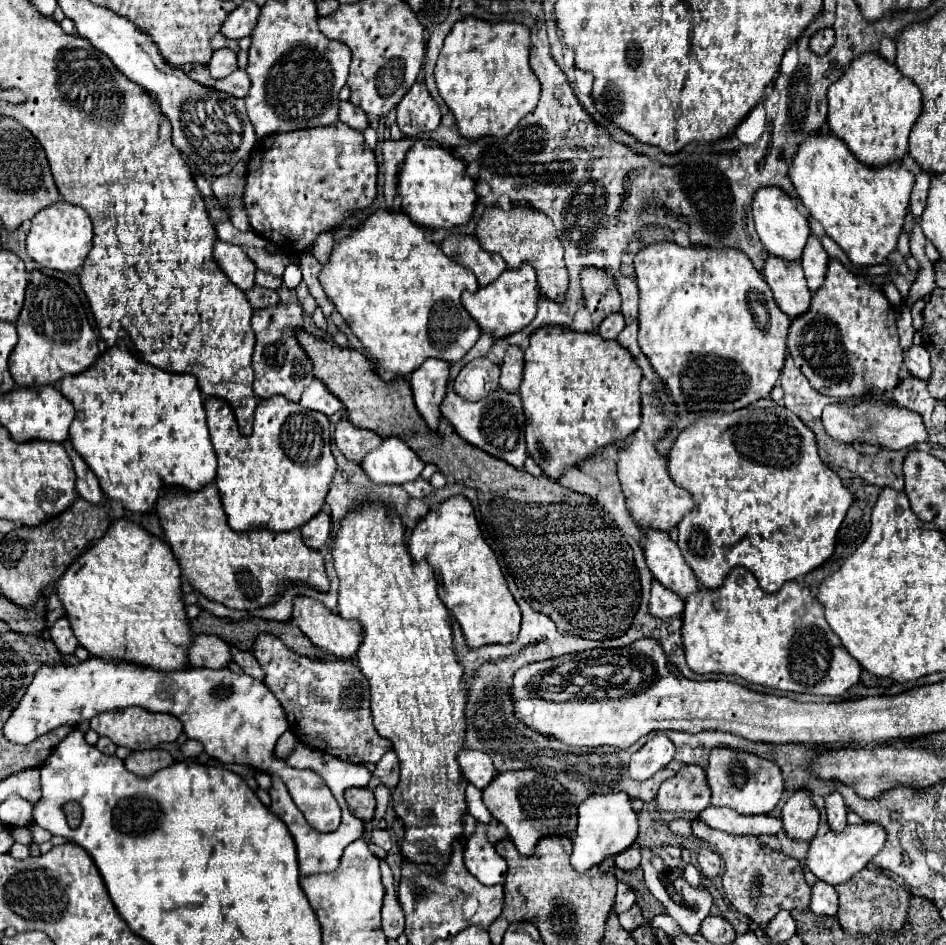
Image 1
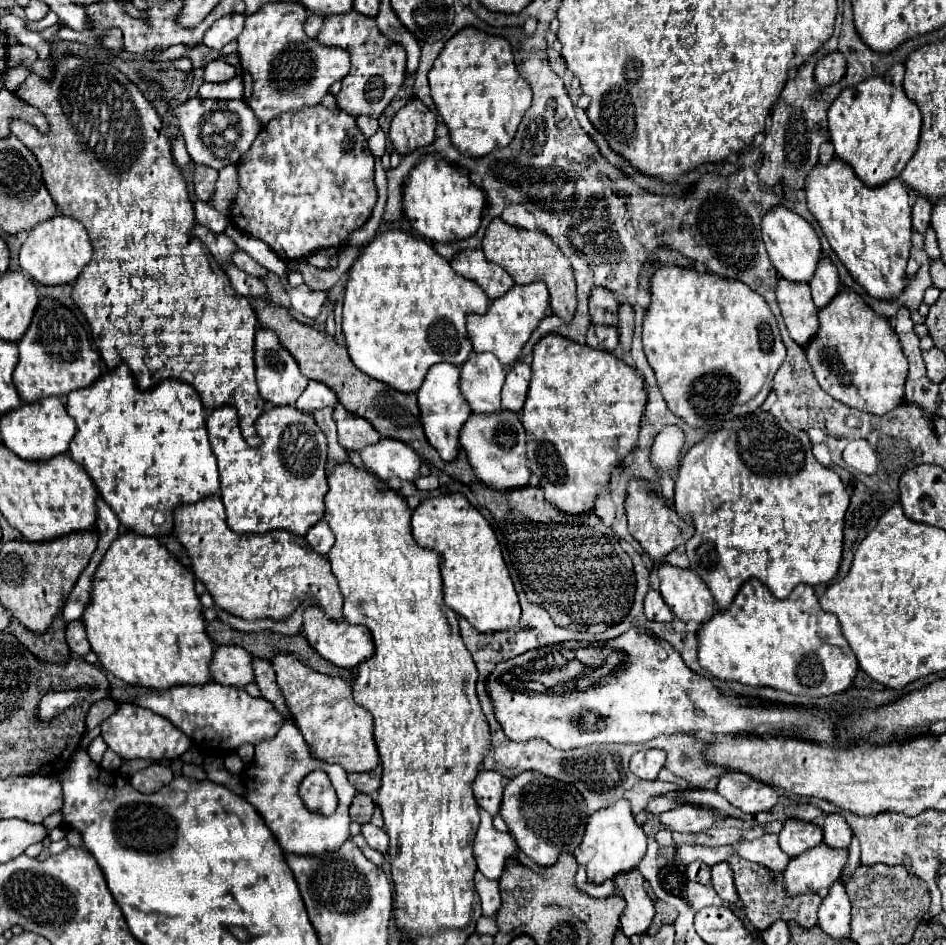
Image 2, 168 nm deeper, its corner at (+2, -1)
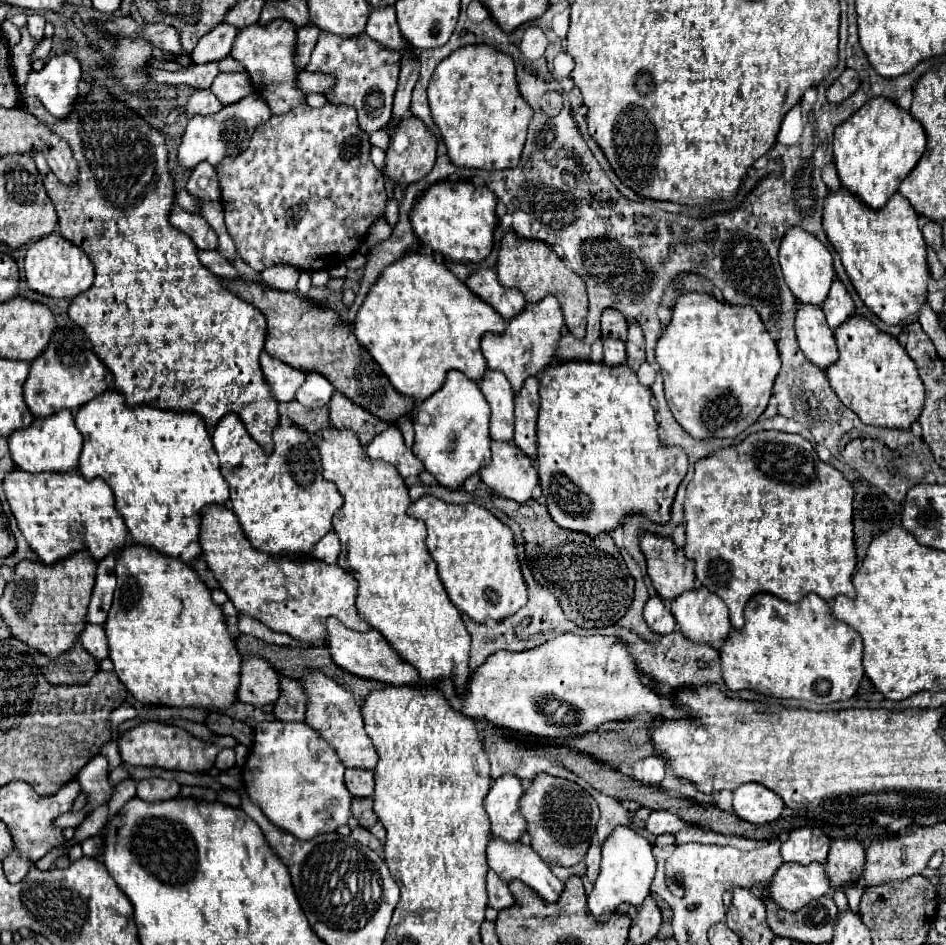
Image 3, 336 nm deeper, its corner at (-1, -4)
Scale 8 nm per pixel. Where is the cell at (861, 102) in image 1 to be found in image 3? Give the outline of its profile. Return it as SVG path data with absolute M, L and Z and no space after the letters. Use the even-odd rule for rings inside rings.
M875 98L835 130L833 160L843 188L855 194L865 206L879 210L917 166L925 144L923 126L909 112L901 110L895 102Z

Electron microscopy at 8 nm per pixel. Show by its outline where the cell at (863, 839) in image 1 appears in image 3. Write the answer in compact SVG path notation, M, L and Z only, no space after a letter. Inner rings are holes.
M783 862L769 880L769 896L777 906L789 912L801 910L815 898L829 892L829 880L823 864L791 864Z

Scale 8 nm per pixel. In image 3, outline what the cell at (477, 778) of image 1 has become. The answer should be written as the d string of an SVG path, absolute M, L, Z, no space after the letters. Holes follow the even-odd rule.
M505 774L497 778L485 796L485 810L491 820L491 836L505 842L519 842L527 830L525 818L519 812L523 784L517 776Z

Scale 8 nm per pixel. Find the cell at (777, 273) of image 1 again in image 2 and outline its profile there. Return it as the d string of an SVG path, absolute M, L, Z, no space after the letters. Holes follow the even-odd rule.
M778 277L776 299L784 317L784 323L790 331L790 337L798 345L806 345L814 333L818 331L818 309L812 303L808 285L794 285L794 281L786 281Z

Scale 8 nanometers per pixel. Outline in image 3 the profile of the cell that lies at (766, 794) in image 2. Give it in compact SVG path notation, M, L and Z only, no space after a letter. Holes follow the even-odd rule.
M743 784L735 790L733 798L733 810L739 818L753 822L753 824L765 824L773 822L781 816L783 800L763 784Z

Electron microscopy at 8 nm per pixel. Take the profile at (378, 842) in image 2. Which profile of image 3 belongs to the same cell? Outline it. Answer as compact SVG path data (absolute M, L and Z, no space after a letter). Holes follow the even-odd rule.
M357 826L357 828L353 828L351 830L351 836L359 842L359 844L363 844L363 846L369 846L371 850L377 850L377 848L381 848L381 842L369 832L369 830L365 830L365 828L361 828L361 826Z

